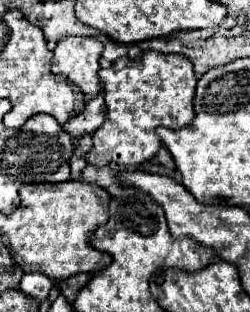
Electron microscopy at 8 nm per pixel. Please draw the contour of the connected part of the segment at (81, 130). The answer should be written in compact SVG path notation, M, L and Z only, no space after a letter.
M99 92L97 96L93 96L87 104L85 104L85 110L81 114L77 114L75 118L71 118L67 124L63 124L63 128L73 136L73 138L79 138L83 134L91 134L95 132L103 120L105 120L105 98L103 98L103 92Z

